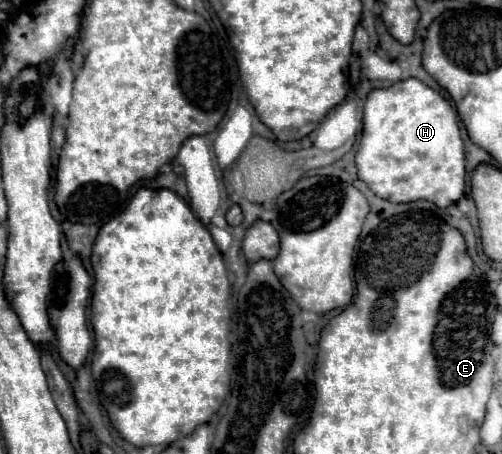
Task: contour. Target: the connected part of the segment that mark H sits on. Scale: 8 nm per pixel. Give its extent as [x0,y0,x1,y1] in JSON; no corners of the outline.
[356,78,464,208]

